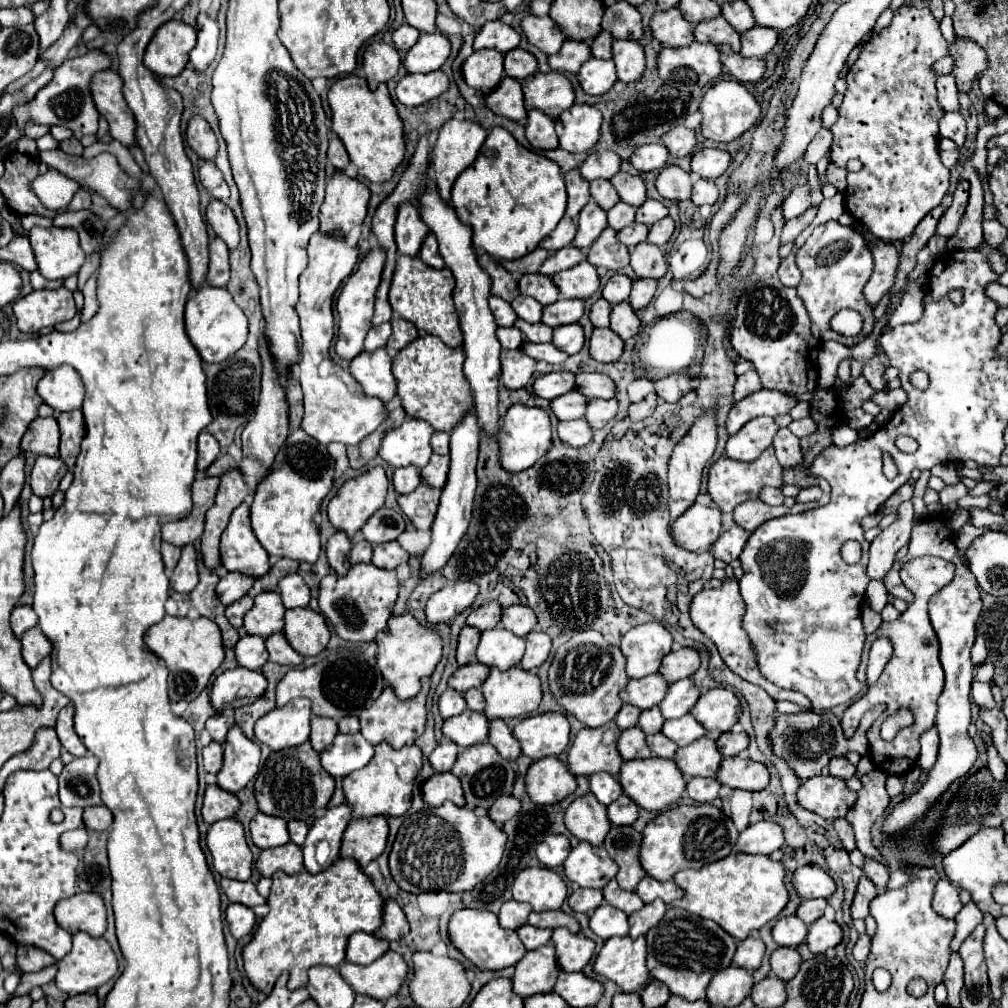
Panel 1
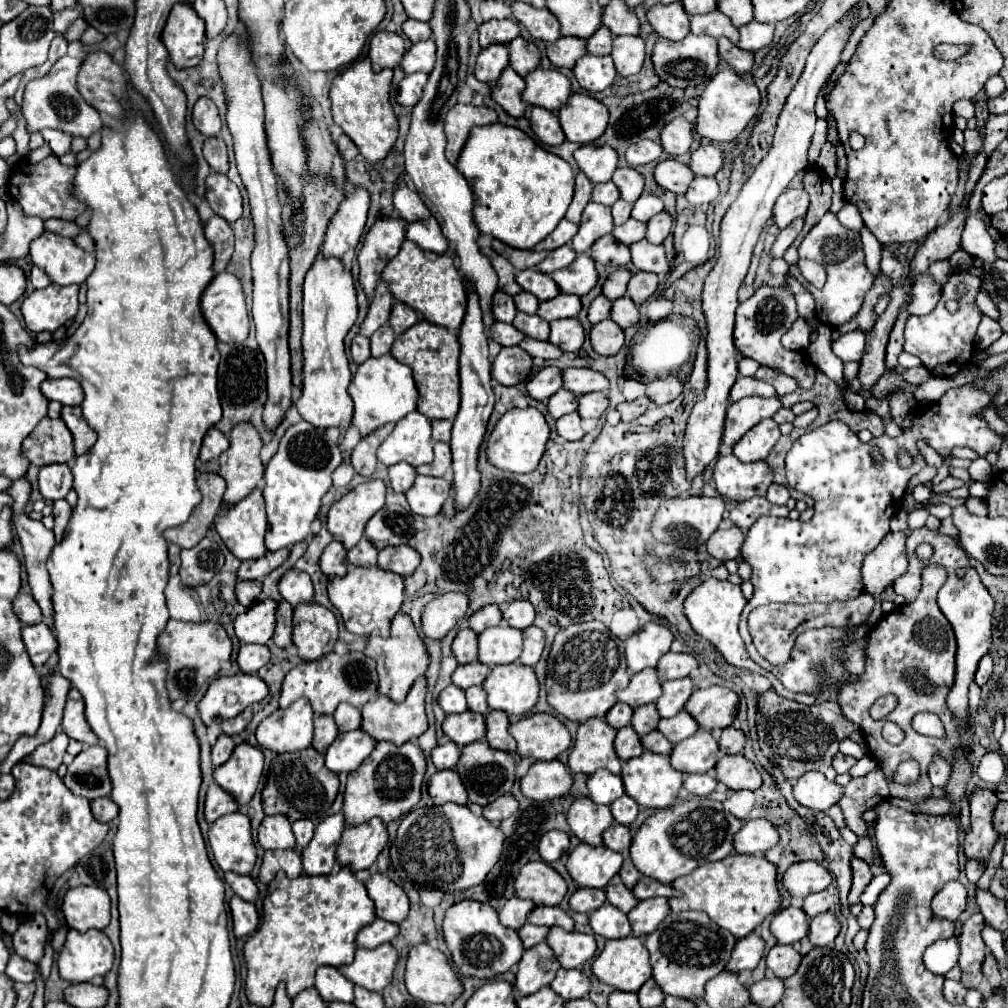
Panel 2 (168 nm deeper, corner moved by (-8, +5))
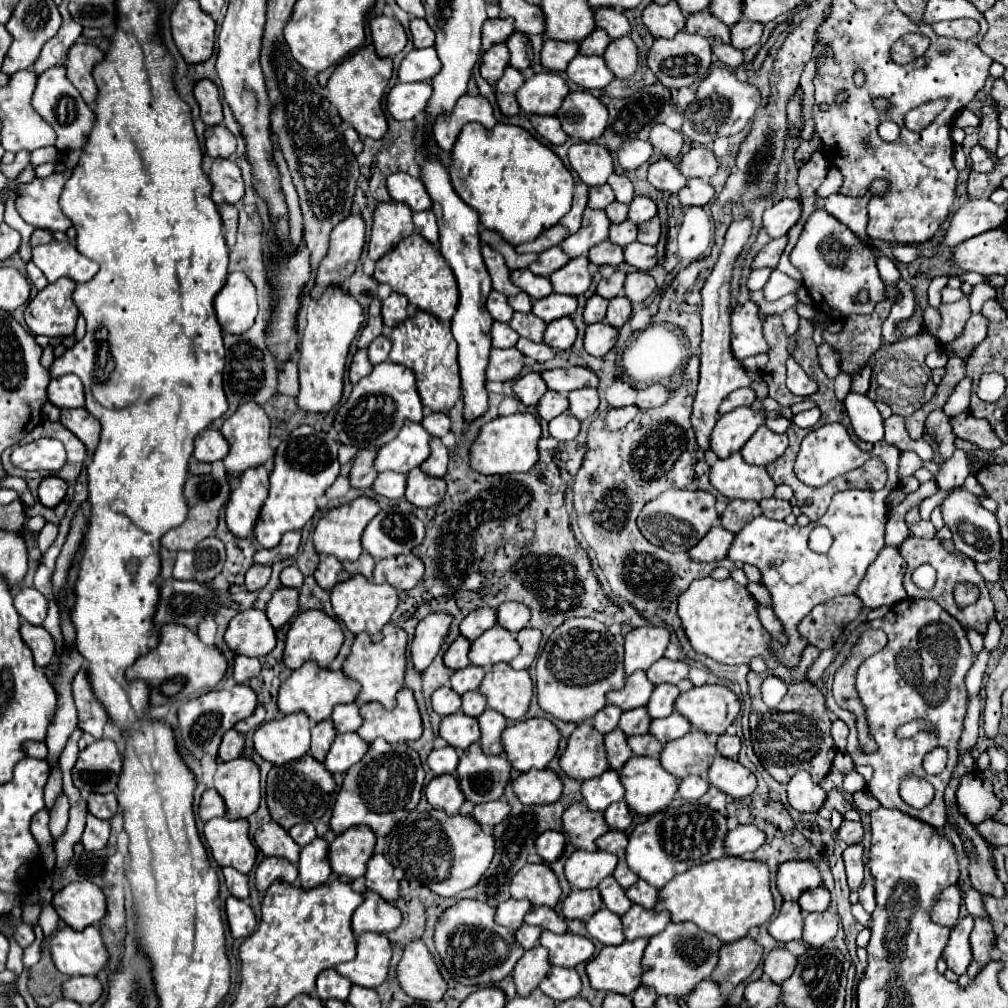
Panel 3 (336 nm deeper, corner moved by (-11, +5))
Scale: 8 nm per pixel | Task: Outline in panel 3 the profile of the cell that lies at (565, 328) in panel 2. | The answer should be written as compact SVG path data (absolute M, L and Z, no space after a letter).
M559 318L547 324L547 332L543 334L543 342L553 350L567 350L573 346L577 336L577 328L571 318Z

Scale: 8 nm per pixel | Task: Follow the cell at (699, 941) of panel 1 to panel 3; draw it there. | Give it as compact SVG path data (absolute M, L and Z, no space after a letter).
M681 922L681 924L667 924L667 928L659 934L655 934L655 938L649 940L645 954L643 954L643 984L655 988L657 994L691 994L693 988L711 976L717 958L719 958L719 948L721 948L721 940L707 934L707 932L697 932L697 926L691 922Z

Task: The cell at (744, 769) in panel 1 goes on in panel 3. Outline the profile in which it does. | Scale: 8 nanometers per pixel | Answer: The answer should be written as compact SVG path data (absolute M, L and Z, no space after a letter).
M717 754L711 768L709 768L709 784L733 798L745 798L755 792L757 780L737 760Z

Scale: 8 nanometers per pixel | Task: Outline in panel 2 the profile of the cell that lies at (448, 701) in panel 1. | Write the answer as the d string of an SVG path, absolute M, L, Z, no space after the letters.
M450 684L442 690L440 698L438 698L438 704L440 708L446 712L446 714L460 714L464 710L468 710L466 706L466 696L464 696L464 690L460 690L458 686Z

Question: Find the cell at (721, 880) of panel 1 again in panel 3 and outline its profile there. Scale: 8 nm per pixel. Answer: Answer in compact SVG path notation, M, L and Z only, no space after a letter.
M731 856L711 860L675 876L675 880L659 892L659 904L655 904L653 910L667 910L671 922L695 922L701 930L719 936L723 944L735 942L745 938L751 926L765 924L775 910L769 892L769 868L757 860Z

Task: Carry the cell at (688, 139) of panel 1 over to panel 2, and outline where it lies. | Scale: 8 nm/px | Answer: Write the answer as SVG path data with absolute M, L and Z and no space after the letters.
M680 116L662 128L660 142L664 152L670 156L686 154L690 150L690 144L694 142L694 126Z

